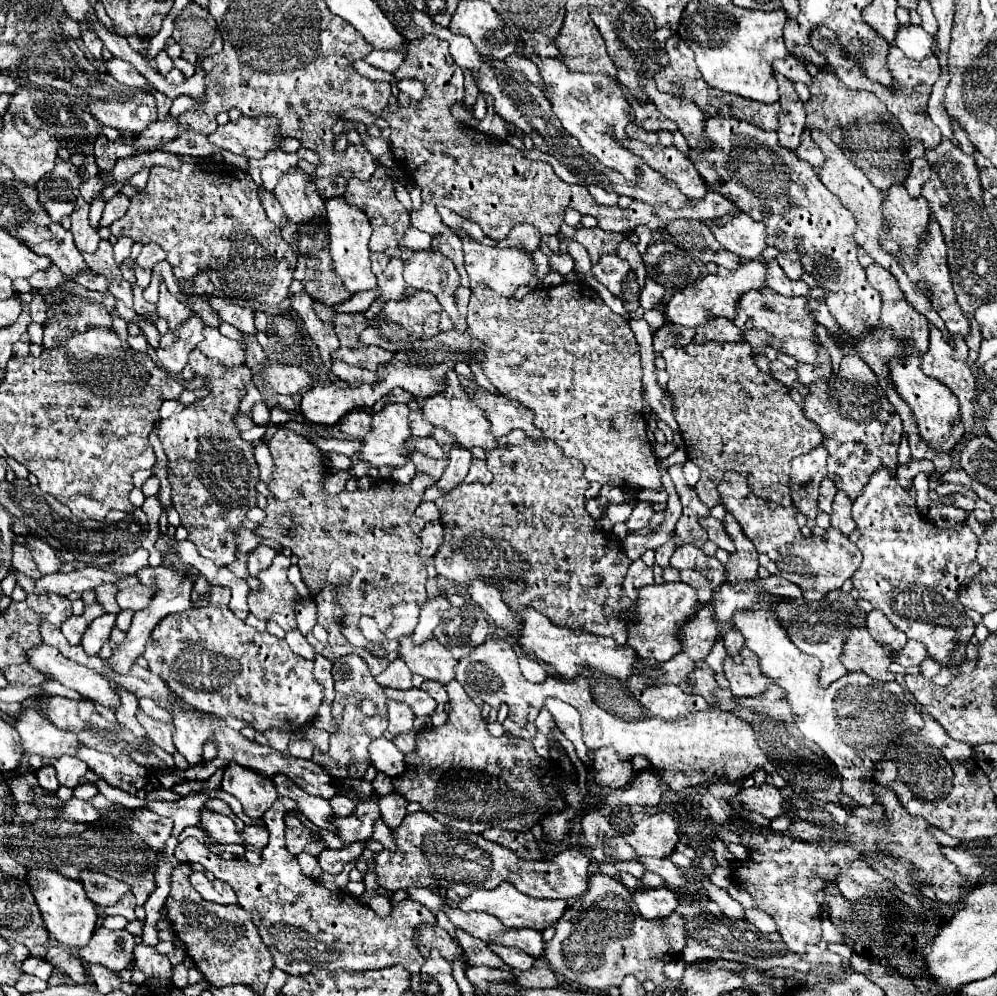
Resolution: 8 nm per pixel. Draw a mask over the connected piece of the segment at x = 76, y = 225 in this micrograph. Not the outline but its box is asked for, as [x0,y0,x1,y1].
[71,205,99,254]

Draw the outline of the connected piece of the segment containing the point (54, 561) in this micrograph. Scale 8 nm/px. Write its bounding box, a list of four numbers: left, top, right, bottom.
[25,535,61,575]

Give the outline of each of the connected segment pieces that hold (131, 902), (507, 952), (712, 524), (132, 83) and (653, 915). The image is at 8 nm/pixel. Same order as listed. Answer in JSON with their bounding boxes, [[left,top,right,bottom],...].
[[103,891,135,921],[489,943,535,969],[699,517,733,551],[105,59,153,93],[633,887,679,919]]

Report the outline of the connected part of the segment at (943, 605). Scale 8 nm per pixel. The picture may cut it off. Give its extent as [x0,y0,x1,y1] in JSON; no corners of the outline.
[851,471,981,665]

